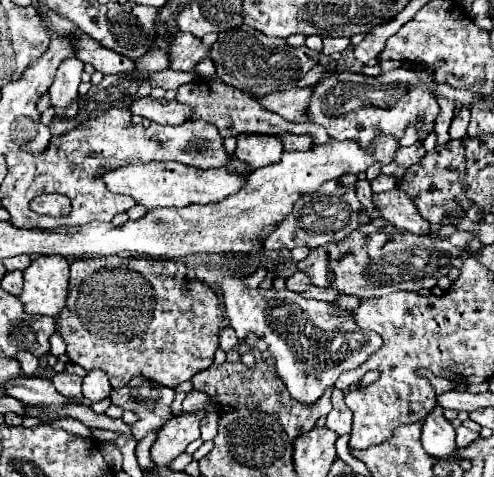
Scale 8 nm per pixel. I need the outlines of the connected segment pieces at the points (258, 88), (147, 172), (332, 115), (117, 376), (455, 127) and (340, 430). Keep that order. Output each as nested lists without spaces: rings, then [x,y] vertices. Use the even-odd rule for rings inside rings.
[[[242,24],[238,28],[230,28],[228,32],[222,32],[218,36],[214,46],[210,48],[210,58],[216,66],[216,74],[222,82],[226,82],[242,92],[264,98],[270,92],[282,92],[282,90],[296,88],[298,80],[302,76],[306,76],[306,72],[318,64],[316,50],[310,50],[306,46],[294,48],[294,54],[288,54],[288,50],[290,50],[290,46],[286,40],[268,38],[266,34]]]
[[[136,162],[130,166],[122,166],[116,170],[108,170],[102,174],[102,180],[110,192],[132,196],[138,204],[146,208],[180,208],[186,204],[208,204],[216,200],[224,200],[228,194],[238,192],[244,184],[246,176],[230,174],[226,168],[192,168],[180,162]]]
[[[404,66],[376,78],[360,72],[338,70],[320,80],[314,94],[316,96],[310,104],[312,120],[316,124],[322,124],[334,140],[356,140],[362,146],[368,146],[378,132],[402,138],[406,126],[416,124],[418,114],[422,114],[426,120],[424,130],[420,132],[420,138],[426,138],[426,134],[432,130],[436,116],[440,114],[438,98],[458,100],[466,104],[470,104],[470,100],[474,98],[472,94],[462,94],[462,90],[456,90],[450,84],[436,84],[436,88],[430,90],[422,82],[418,72]]]
[[[78,258],[70,264],[70,294],[58,314],[58,330],[66,342],[66,356],[84,370],[100,368],[110,376],[112,388],[122,388],[134,376],[176,388],[214,362],[224,310],[218,294],[202,280],[188,278],[180,260],[150,258]],[[188,286],[188,294],[182,288]]]
[[[462,106],[450,124],[450,138],[464,138],[468,124],[470,124],[470,108]]]
[[[340,390],[332,392],[332,412],[326,416],[326,428],[330,428],[332,432],[336,432],[338,436],[350,434],[350,426],[352,426],[352,412],[350,408],[346,408],[344,404],[344,394]]]

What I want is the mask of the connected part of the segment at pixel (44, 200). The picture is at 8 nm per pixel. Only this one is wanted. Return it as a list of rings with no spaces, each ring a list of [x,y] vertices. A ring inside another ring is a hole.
[[[42,194],[38,198],[34,198],[30,202],[30,208],[36,212],[36,214],[46,214],[46,216],[54,216],[54,218],[60,218],[60,216],[66,216],[70,214],[72,210],[72,204],[66,196],[62,194]]]

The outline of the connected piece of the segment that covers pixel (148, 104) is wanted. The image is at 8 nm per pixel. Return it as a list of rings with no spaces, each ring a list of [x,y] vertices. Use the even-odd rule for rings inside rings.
[[[138,98],[130,104],[130,112],[138,114],[142,118],[150,118],[158,124],[182,124],[190,118],[188,106],[180,104],[178,100],[166,100],[166,98]]]

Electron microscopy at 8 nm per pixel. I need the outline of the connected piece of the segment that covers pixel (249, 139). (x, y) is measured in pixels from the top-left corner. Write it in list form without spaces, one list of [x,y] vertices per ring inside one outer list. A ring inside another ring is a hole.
[[[240,134],[236,136],[236,156],[250,164],[252,170],[274,164],[282,156],[282,144],[278,136],[268,134]]]

